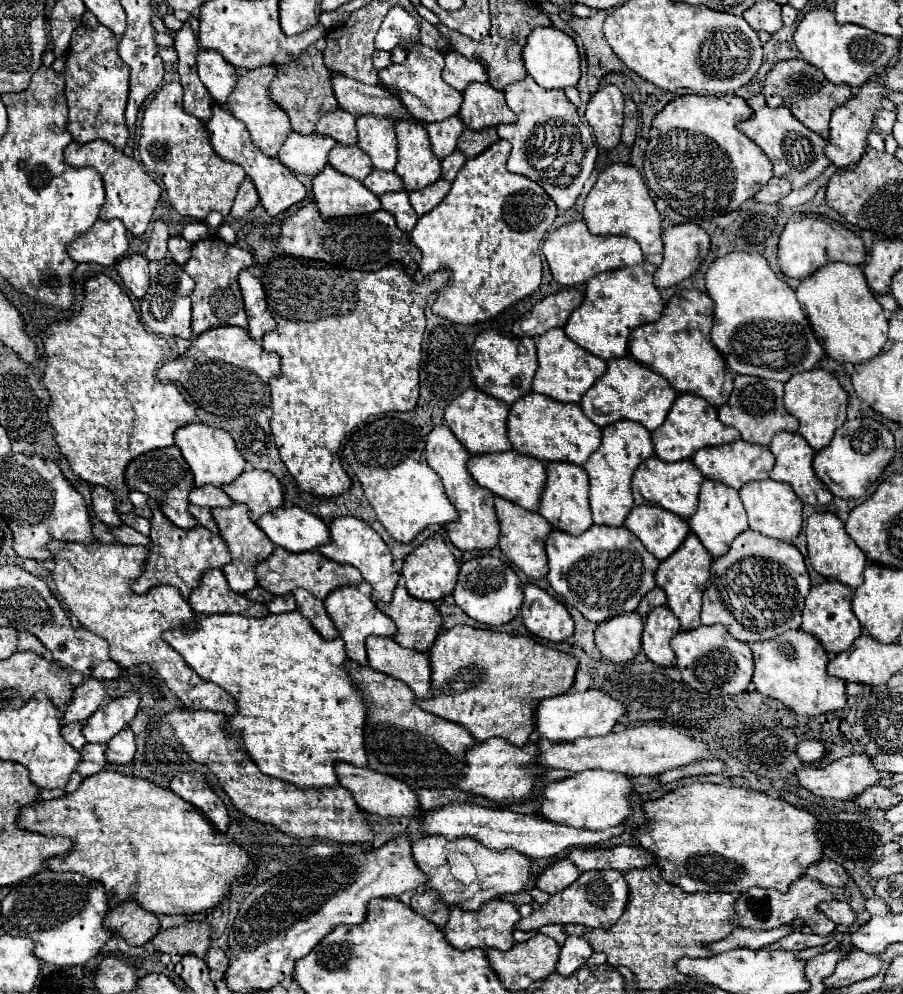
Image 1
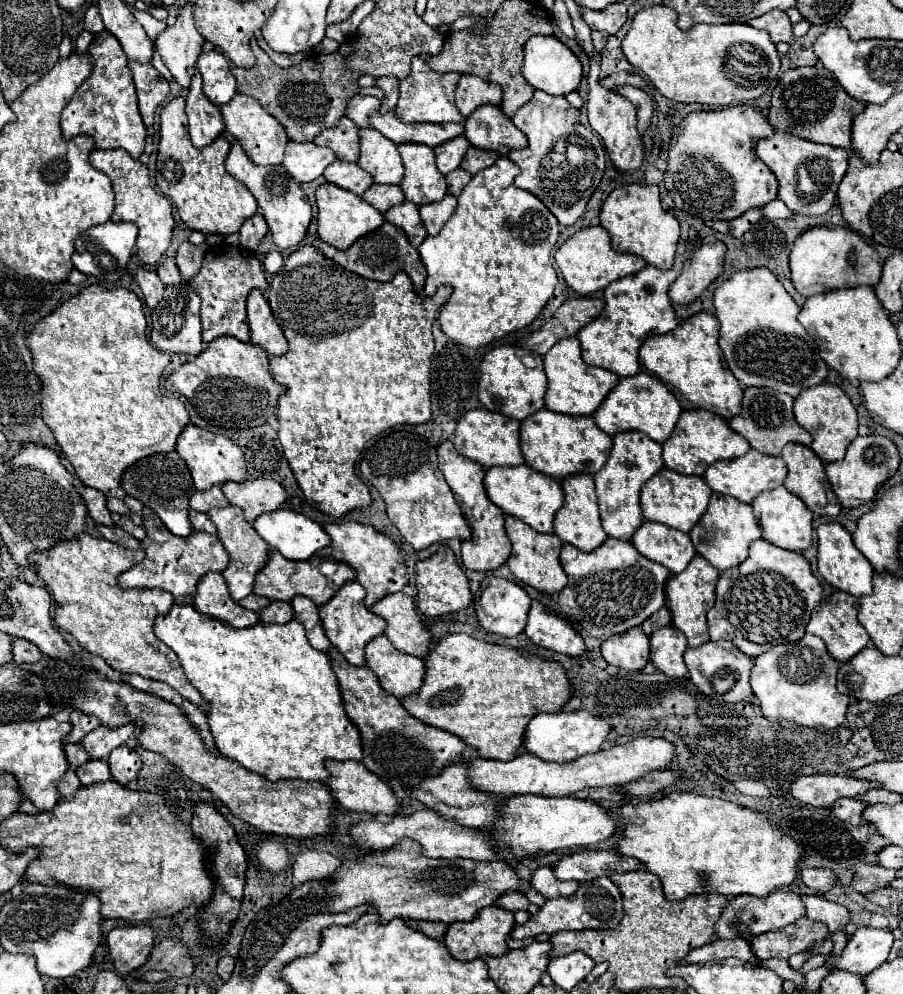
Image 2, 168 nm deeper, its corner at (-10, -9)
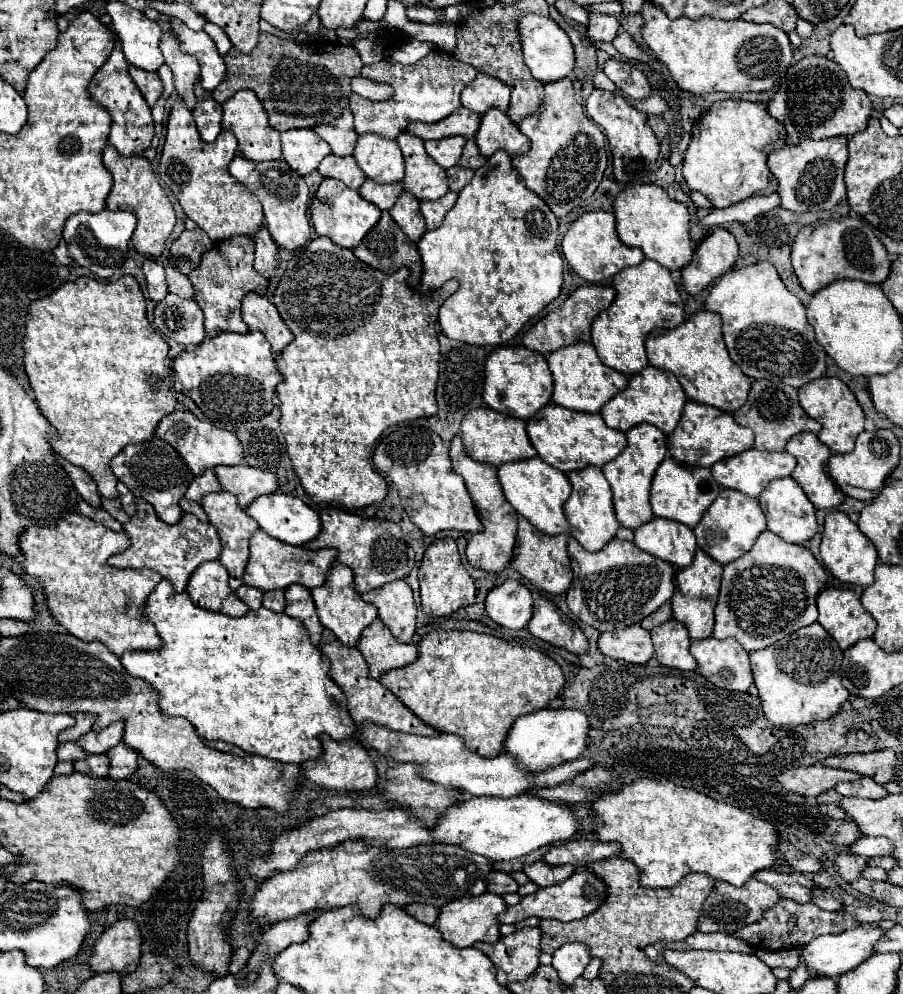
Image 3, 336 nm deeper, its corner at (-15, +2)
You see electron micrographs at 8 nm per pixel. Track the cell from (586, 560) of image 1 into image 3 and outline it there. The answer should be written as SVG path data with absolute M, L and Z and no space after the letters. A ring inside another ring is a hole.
M569 539L569 557L579 565L579 575L567 591L567 607L583 623L597 631L625 629L641 623L643 617L659 609L675 591L675 569L657 557L643 553L635 543L613 539L601 551L585 551L577 539Z

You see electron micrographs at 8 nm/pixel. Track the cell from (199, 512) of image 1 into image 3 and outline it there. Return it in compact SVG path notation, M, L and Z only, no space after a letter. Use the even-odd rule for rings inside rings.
M183 497L183 499L179 501L179 505L181 505L181 509L183 509L183 511L193 513L199 521L207 521L207 515L203 513L203 509L201 509L201 505L199 505L197 501L189 501L189 499L185 499L185 497Z

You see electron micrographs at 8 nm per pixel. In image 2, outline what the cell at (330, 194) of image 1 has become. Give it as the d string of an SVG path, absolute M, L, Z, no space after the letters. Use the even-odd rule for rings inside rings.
M324 182L316 190L316 204L318 204L318 236L324 242L336 246L338 250L346 250L354 240L358 240L366 232L372 232L384 222L384 216L372 204L362 200L358 194L338 188L336 184L330 182Z

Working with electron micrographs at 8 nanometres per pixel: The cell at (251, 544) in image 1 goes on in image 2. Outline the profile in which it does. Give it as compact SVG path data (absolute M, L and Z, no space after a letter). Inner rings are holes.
M228 506L228 508L214 508L208 512L210 520L214 522L214 526L218 528L218 538L224 544L224 548L230 554L230 564L228 568L222 572L222 576L228 582L230 588L230 596L238 602L242 598L246 598L248 594L254 592L254 580L256 574L266 566L268 558L270 558L270 546L262 540L262 536L252 528L252 524L246 522L244 512L236 506Z

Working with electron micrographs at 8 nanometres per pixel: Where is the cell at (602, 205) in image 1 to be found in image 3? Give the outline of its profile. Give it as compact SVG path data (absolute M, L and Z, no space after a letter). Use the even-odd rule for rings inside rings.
M633 185L619 193L615 199L615 217L619 239L627 247L639 247L647 259L653 259L667 267L669 271L683 269L693 259L693 241L689 229L689 211L685 203L669 199L669 195L659 185Z

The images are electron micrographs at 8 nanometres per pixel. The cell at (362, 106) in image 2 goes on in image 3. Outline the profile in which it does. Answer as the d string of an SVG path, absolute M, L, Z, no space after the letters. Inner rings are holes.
M437 50L423 57L413 65L399 65L377 61L365 65L361 75L373 83L387 83L393 87L393 95L387 101L367 101L359 95L351 95L349 109L355 115L355 131L357 135L363 133L377 133L383 139L397 139L409 123L437 123L451 115L455 109L461 107L461 91L477 77L477 69L459 61L452 54Z

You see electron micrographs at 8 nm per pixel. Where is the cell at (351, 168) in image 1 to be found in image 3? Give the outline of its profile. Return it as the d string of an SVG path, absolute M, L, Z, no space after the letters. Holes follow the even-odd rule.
M327 155L317 171L323 175L323 177L331 177L331 179L339 179L343 181L349 189L359 189L365 181L363 177L363 171L357 169L357 163L353 157L335 157L335 155Z

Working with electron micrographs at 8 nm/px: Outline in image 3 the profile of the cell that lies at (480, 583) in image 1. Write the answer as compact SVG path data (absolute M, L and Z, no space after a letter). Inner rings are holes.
M507 579L505 583L489 591L485 599L485 611L501 627L515 631L523 629L533 613L531 591L523 583Z

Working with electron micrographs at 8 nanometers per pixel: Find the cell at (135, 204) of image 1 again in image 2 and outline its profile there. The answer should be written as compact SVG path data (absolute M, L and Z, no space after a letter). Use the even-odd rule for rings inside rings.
M92 150L90 164L112 178L112 188L116 194L116 208L112 214L112 222L136 224L138 226L136 254L144 264L156 264L170 246L170 236L174 228L170 200L152 188L148 168L138 160L134 160L132 156L128 156L124 150Z

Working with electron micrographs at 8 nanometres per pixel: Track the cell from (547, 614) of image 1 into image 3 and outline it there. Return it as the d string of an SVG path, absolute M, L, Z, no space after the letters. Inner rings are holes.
M545 597L533 603L533 617L529 621L529 633L549 641L555 647L567 649L569 653L583 655L587 653L587 637L583 633L573 633L571 627L563 621L559 609Z

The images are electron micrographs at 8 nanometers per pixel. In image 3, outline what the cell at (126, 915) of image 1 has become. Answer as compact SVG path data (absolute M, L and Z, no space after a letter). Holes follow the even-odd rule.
M121 919L101 933L95 941L91 955L91 969L95 973L115 971L127 975L137 969L141 959L141 937L139 929L131 919Z

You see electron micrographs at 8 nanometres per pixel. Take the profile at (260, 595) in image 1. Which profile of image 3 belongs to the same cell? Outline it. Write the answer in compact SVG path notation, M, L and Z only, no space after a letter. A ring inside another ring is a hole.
M241 585L235 595L249 607L249 609L259 609L261 607L261 595L263 591L257 589L257 587L247 587L247 585Z

